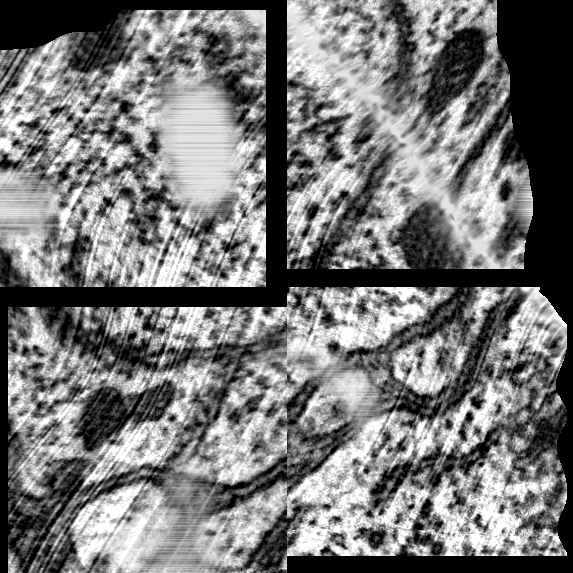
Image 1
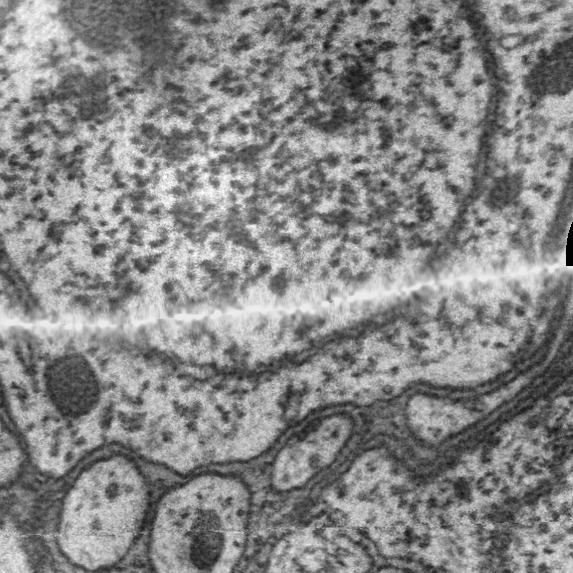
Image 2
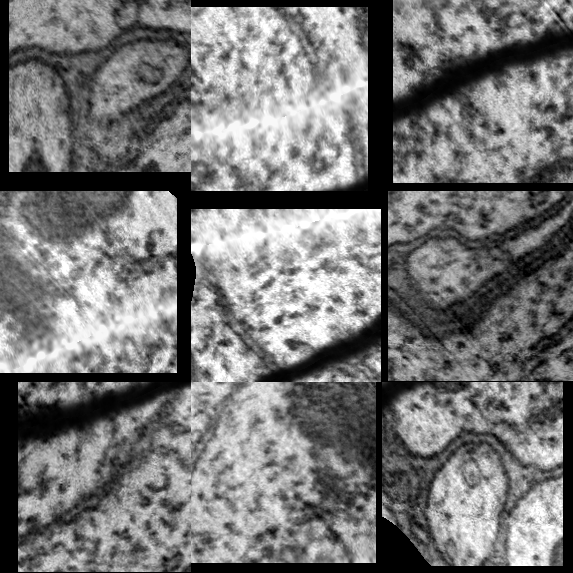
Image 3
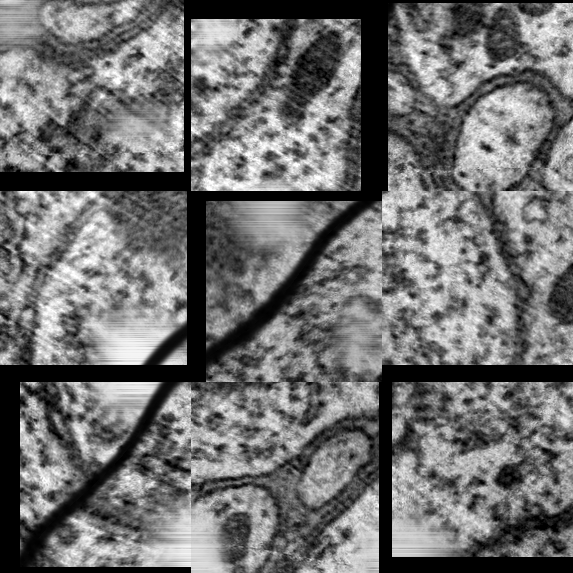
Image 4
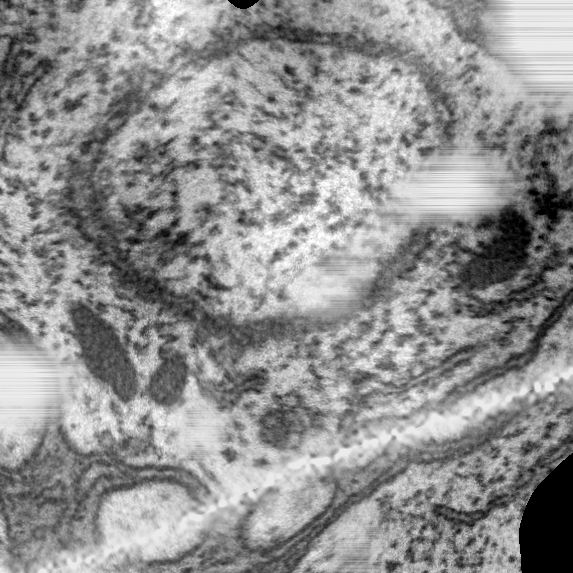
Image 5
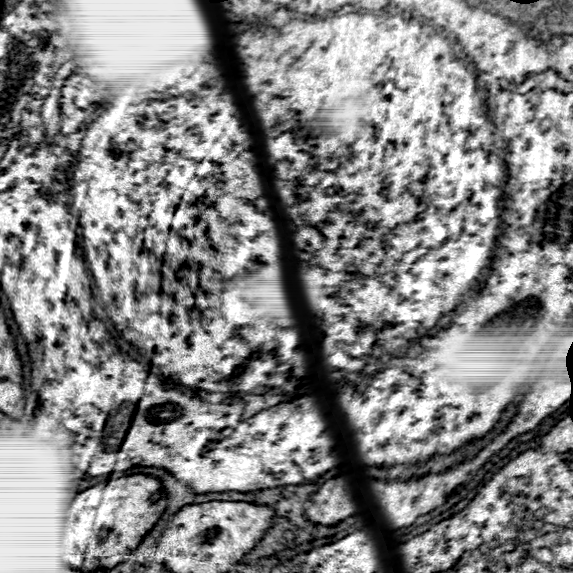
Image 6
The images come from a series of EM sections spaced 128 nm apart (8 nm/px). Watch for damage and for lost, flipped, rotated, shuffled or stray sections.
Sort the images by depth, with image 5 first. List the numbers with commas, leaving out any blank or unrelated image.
5, 1, 6, 4, 2, 3

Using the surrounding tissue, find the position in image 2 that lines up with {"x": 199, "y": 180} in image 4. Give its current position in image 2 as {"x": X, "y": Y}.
{"x": 400, "y": 327}

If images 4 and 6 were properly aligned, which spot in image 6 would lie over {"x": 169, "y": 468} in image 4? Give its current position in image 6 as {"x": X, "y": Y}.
{"x": 159, "y": 315}

